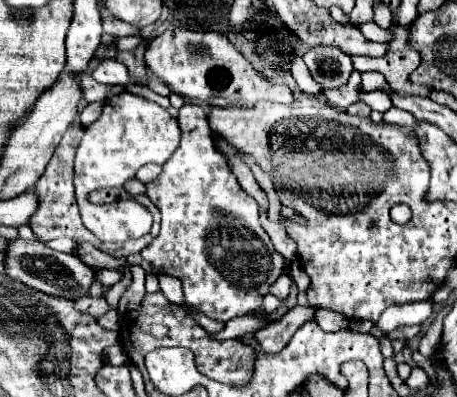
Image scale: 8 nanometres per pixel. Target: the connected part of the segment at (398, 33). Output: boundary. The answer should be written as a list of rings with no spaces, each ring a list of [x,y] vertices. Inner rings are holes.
[[[394,28],[394,40],[390,42],[390,52],[386,58],[368,58],[354,56],[354,66],[360,72],[378,70],[388,80],[390,88],[398,94],[418,94],[428,96],[432,90],[422,84],[410,82],[410,72],[414,72],[420,64],[420,54],[408,42],[410,28]]]

